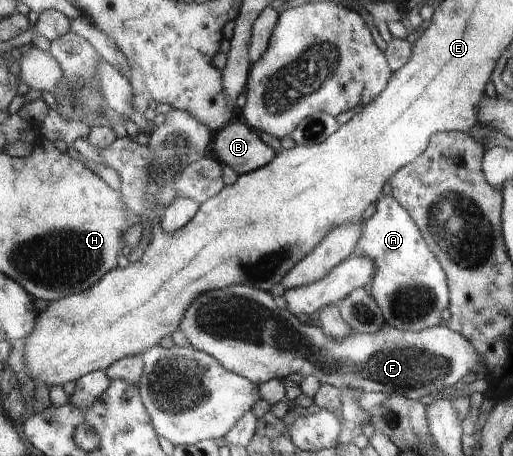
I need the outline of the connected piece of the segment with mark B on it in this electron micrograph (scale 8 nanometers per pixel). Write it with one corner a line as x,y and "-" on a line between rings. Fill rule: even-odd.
234,119
215,138
218,161
238,175
256,171
275,157
275,149
264,143
243,120

